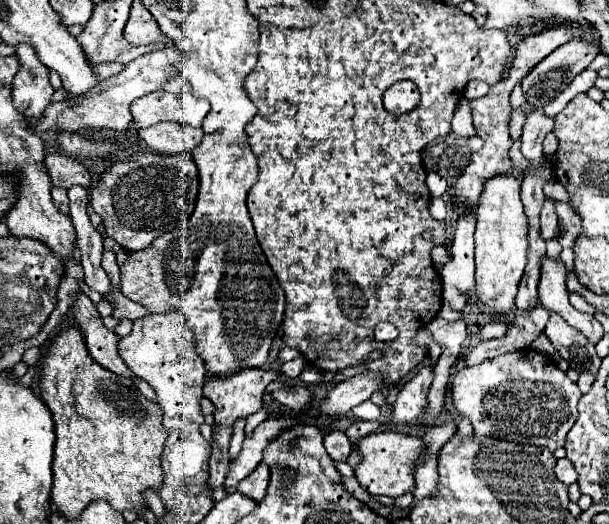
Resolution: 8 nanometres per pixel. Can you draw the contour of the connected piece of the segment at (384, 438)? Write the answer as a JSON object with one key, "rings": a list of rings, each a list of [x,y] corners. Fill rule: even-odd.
{"rings":[[[400,431],[370,433],[368,437],[362,437],[354,445],[354,449],[358,449],[362,455],[360,465],[354,467],[354,477],[364,491],[368,491],[370,495],[388,495],[394,499],[404,495],[406,491],[414,491],[414,467],[424,451],[420,437],[404,435]]]}

